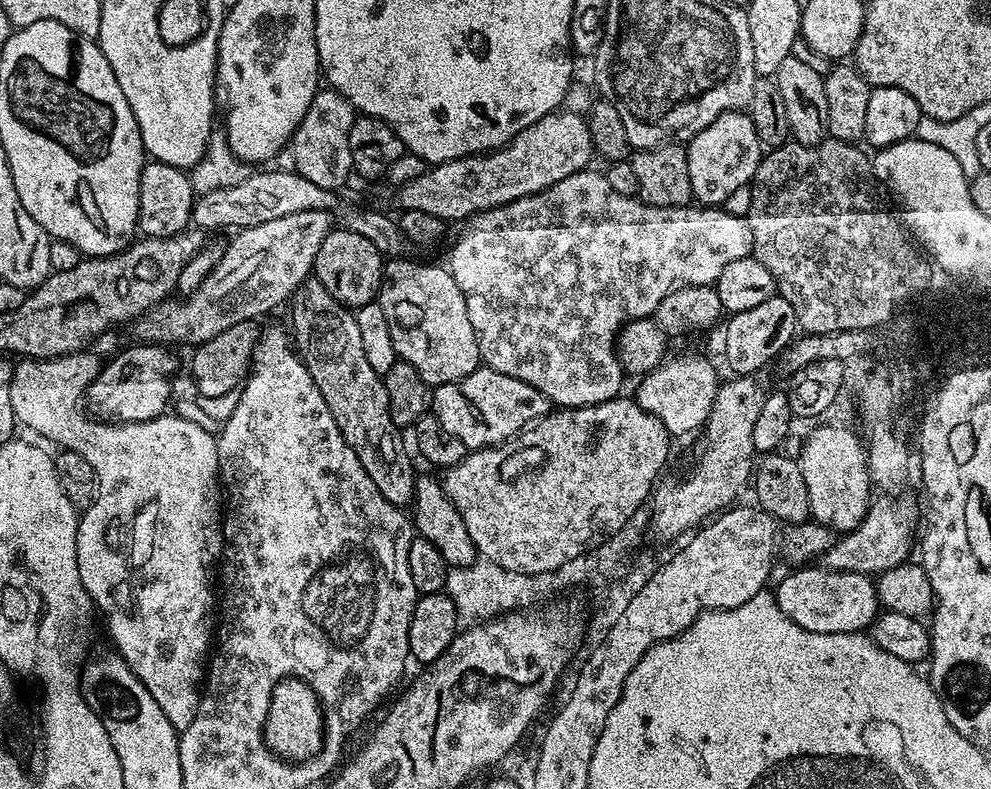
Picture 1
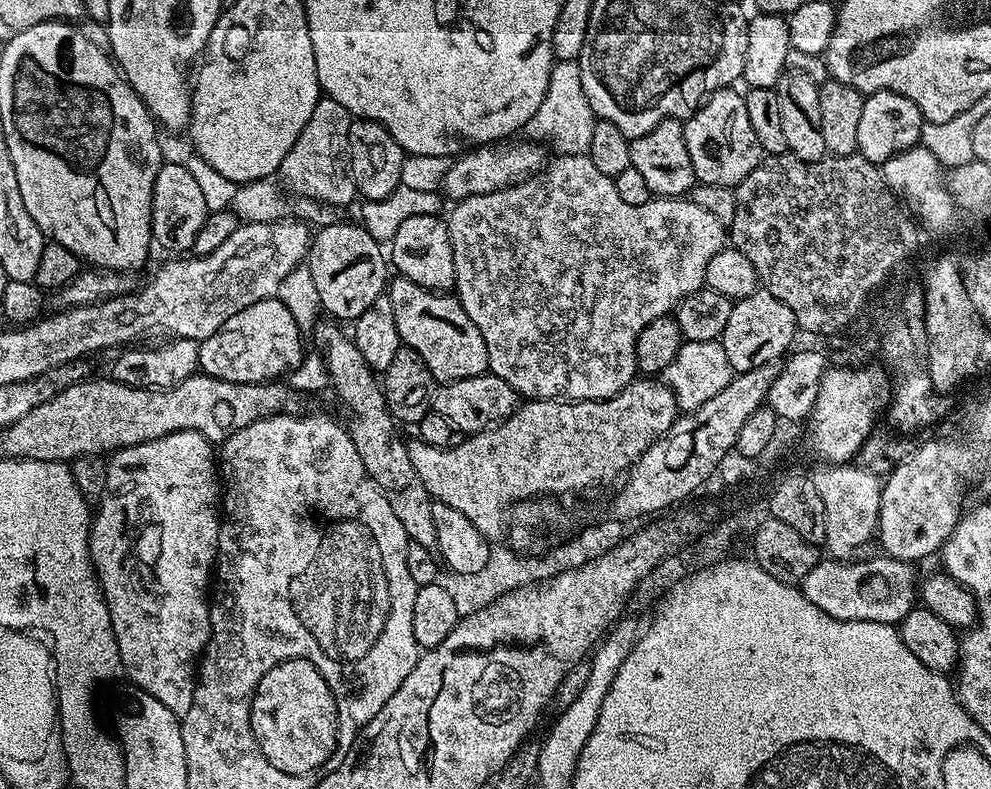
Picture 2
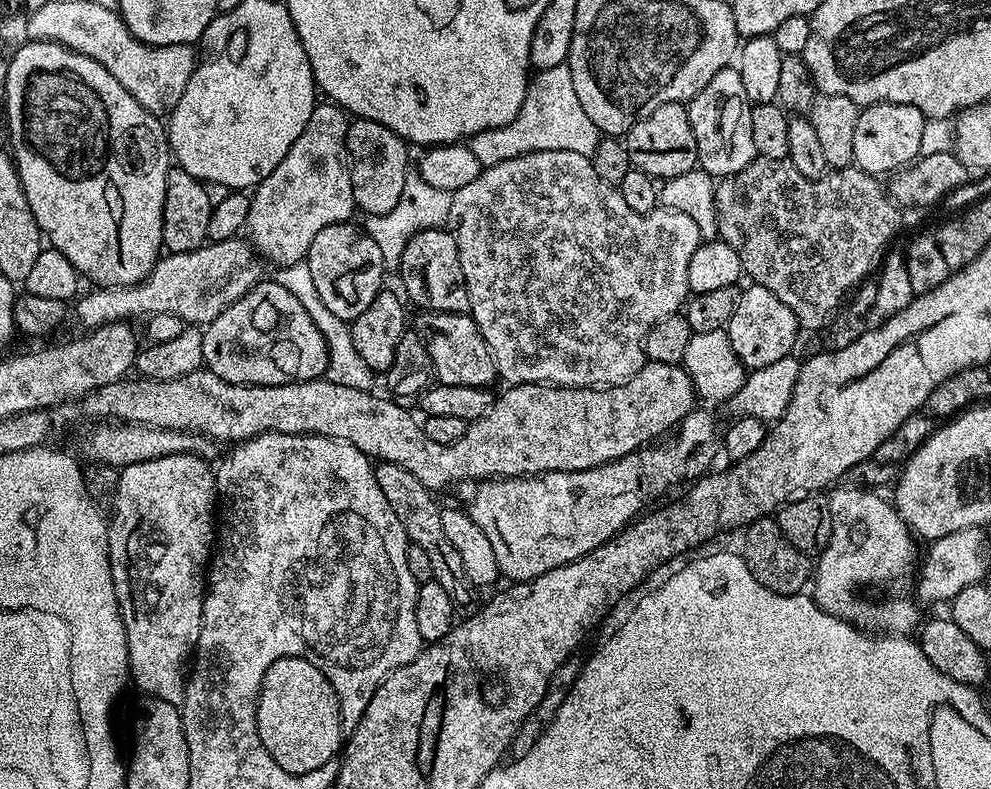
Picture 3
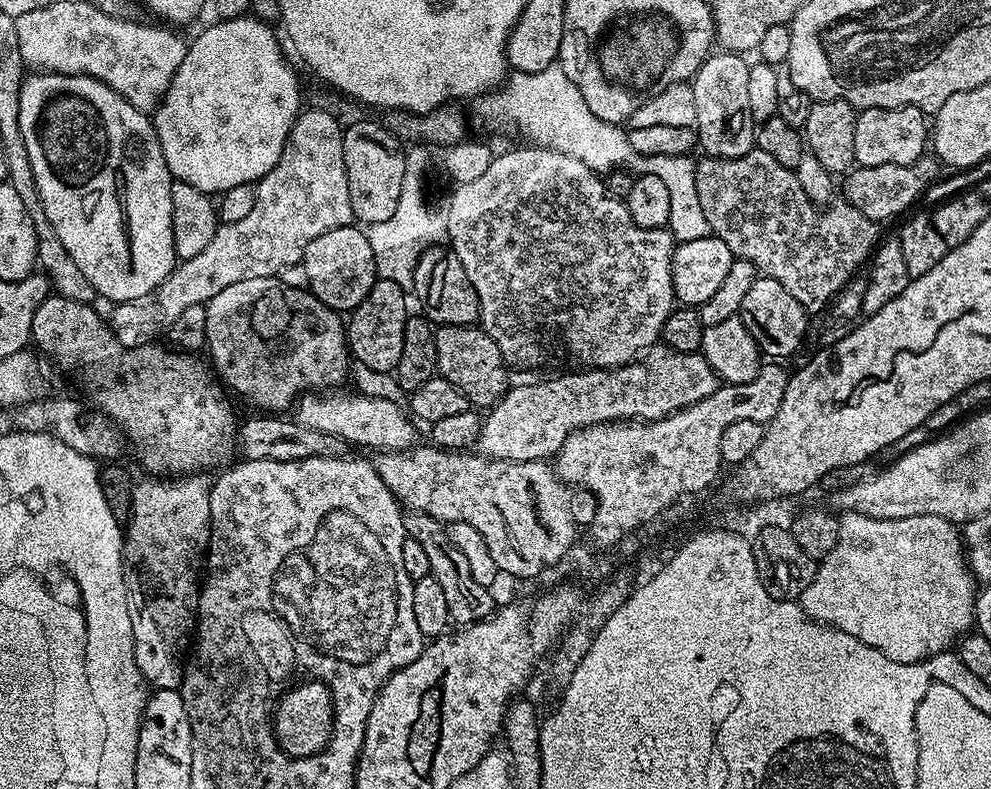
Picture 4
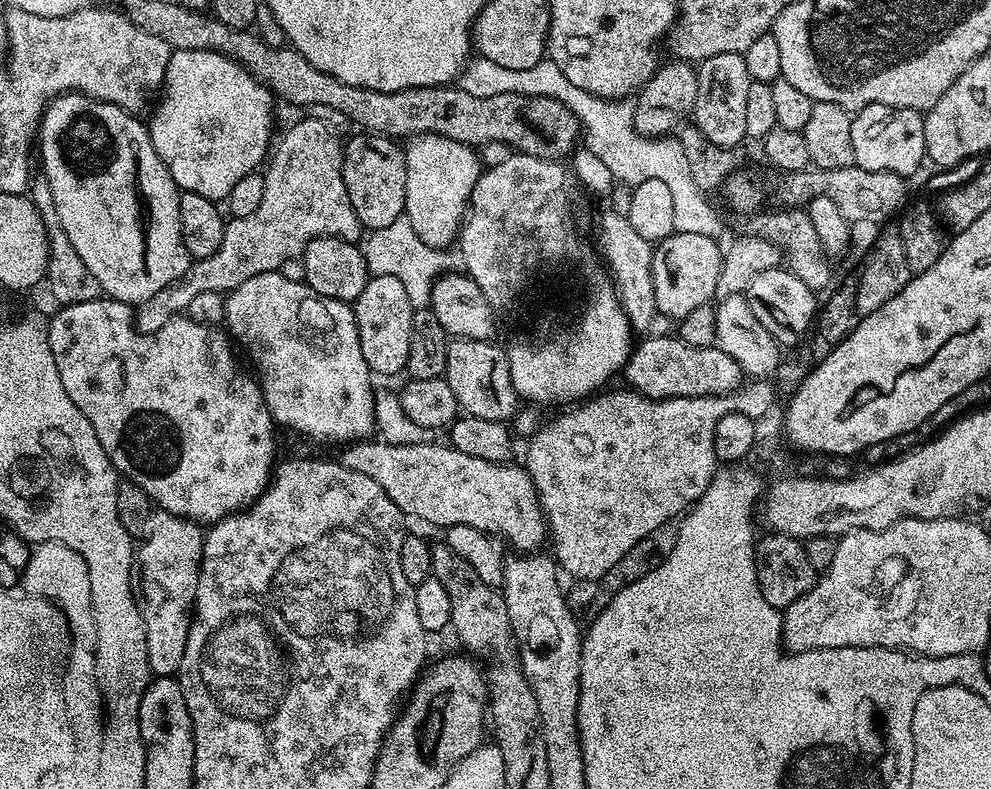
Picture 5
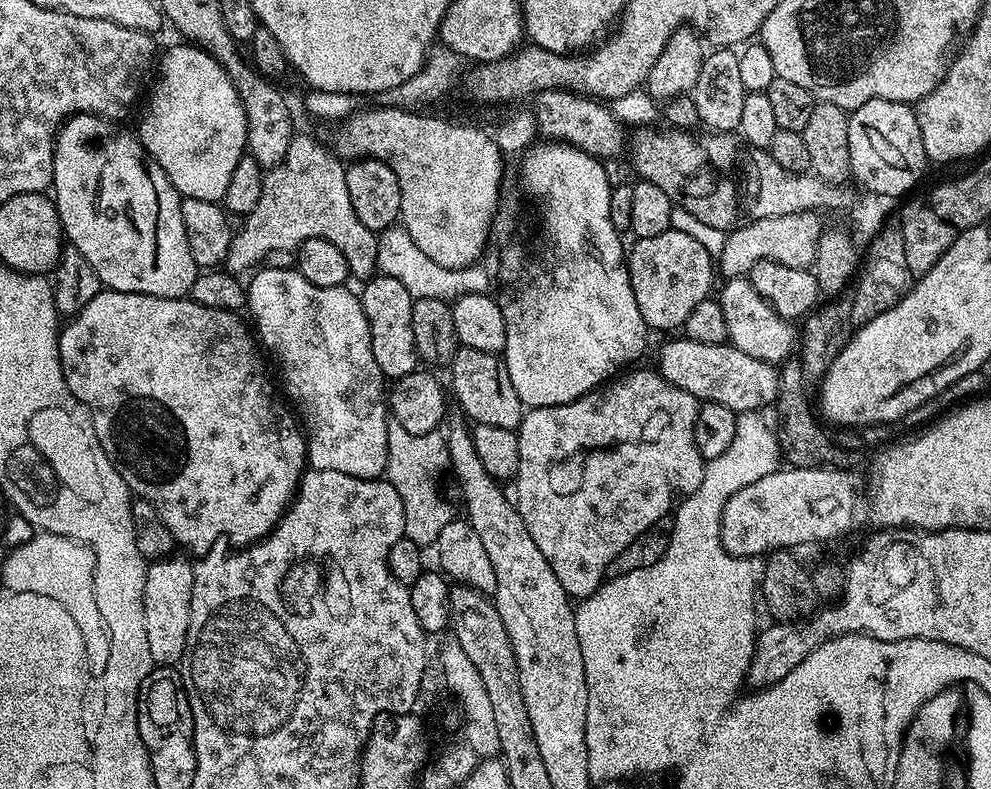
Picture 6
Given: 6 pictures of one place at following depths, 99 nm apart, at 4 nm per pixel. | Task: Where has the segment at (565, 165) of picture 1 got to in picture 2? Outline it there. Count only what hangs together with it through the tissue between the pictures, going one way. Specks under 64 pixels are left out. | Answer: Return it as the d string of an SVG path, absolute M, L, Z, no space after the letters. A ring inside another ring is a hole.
M500 142L495 146L477 146L452 160L452 166L442 189L443 195L449 201L465 200L474 194L490 194L494 190L509 188L517 184L525 176L531 176L539 172L546 163L544 157L545 145L539 142L523 142L524 144L512 144L516 142Z

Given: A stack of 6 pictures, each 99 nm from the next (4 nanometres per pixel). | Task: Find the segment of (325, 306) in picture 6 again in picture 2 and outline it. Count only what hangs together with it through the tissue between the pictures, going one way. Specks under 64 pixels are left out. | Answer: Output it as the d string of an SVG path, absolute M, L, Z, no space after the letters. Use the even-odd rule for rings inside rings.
M277 298L254 302L254 306L246 306L246 310L238 310L234 318L226 318L223 326L210 338L199 341L200 360L199 371L205 376L222 378L226 382L235 384L263 384L265 382L276 382L287 377L295 371L306 353L306 347L302 341L302 331L295 324L290 310Z

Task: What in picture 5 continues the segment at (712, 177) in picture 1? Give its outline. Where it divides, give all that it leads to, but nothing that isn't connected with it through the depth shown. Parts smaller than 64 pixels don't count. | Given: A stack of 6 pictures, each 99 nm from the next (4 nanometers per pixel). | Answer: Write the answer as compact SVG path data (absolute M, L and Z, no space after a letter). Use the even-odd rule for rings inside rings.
M739 52L730 54L714 54L714 58L699 61L698 98L694 109L694 123L714 146L722 146L733 150L746 140L746 97L752 85L750 74L746 70L746 62Z

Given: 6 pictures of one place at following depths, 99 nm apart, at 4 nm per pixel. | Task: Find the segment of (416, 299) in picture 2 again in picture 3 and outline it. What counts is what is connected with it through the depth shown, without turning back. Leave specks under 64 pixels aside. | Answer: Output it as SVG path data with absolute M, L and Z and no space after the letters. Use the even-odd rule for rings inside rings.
M429 311L427 315L424 328L422 327L422 335L424 343L430 350L432 370L439 383L450 386L474 386L475 388L488 388L492 386L492 383L497 383L494 357L490 354L471 315L463 312L450 314L433 311Z

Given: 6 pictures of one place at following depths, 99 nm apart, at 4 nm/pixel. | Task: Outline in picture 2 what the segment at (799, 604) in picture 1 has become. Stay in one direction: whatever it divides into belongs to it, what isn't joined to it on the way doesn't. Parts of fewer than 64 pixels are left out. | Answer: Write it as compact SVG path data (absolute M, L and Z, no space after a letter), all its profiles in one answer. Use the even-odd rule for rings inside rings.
M876 554L873 560L853 559L851 562L821 559L806 574L798 587L818 610L830 614L835 620L846 622L882 622L899 625L914 607L914 593L918 588L918 576L912 573L913 565L906 560Z

